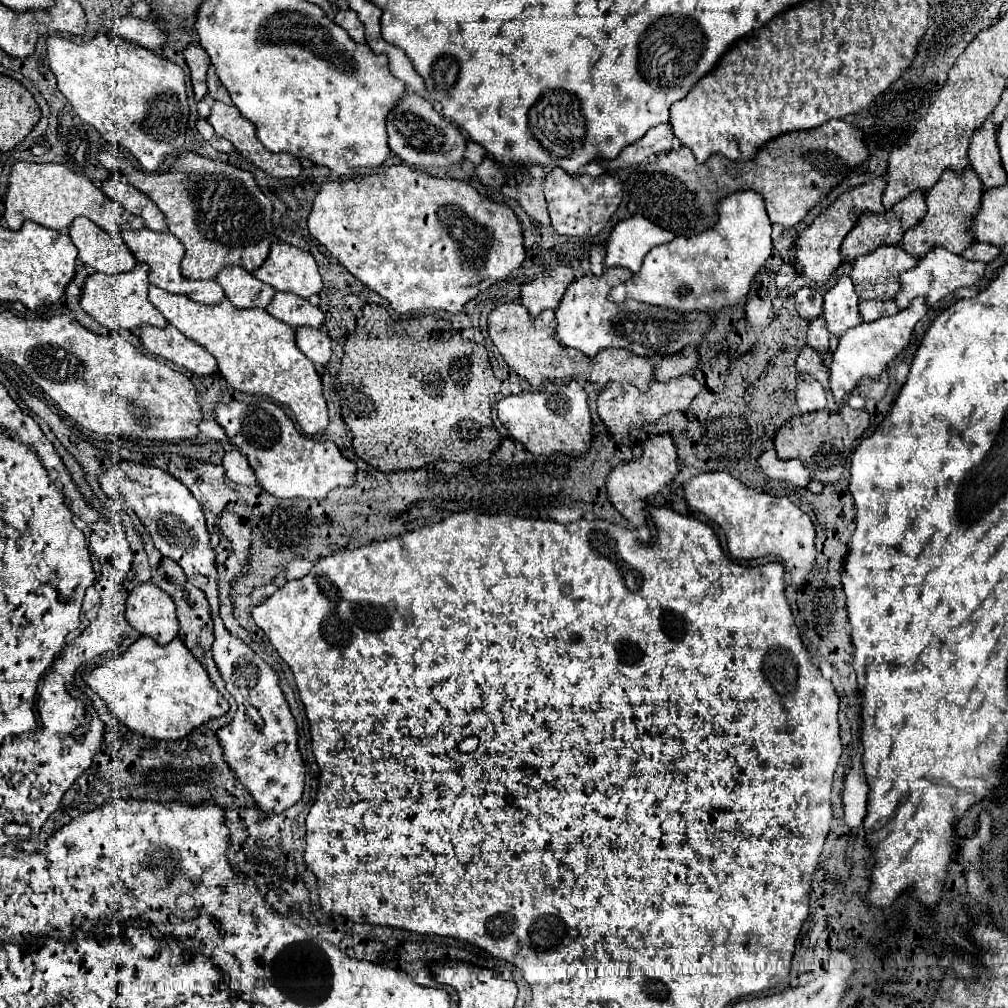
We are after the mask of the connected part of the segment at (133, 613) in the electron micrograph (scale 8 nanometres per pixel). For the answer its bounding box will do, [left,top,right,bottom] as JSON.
[127,581,179,645]

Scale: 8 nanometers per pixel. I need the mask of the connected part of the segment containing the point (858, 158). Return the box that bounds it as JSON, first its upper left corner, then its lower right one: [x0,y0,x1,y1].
[625,119,867,237]

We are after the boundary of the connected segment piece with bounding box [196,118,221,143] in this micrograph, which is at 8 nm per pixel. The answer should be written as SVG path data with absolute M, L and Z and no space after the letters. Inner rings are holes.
M198 119L196 128L197 131L203 135L203 139L205 139L205 141L209 141L209 143L215 143L215 141L219 141L219 139L221 139L221 137L217 137L215 129L213 129L213 127L207 122L207 119Z

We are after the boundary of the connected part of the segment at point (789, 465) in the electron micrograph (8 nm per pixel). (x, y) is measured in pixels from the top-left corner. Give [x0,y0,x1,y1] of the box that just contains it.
[759,449,811,487]

